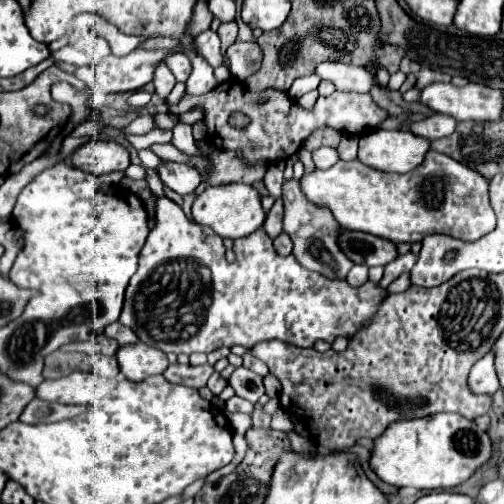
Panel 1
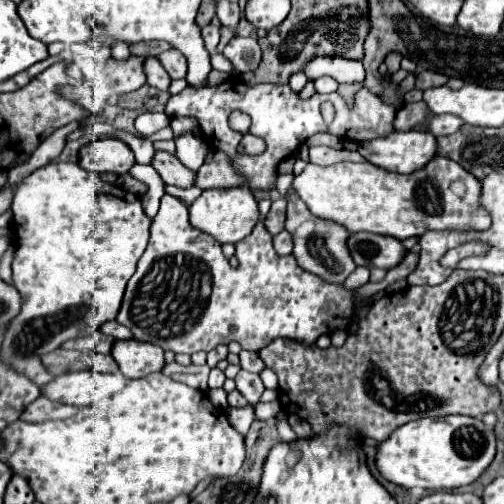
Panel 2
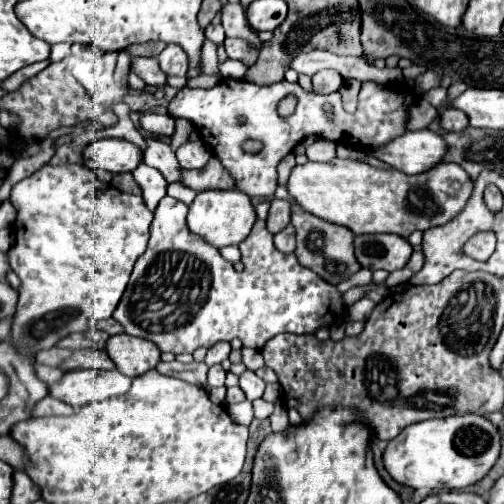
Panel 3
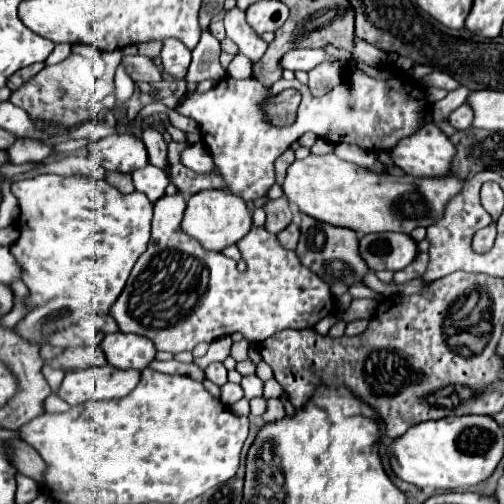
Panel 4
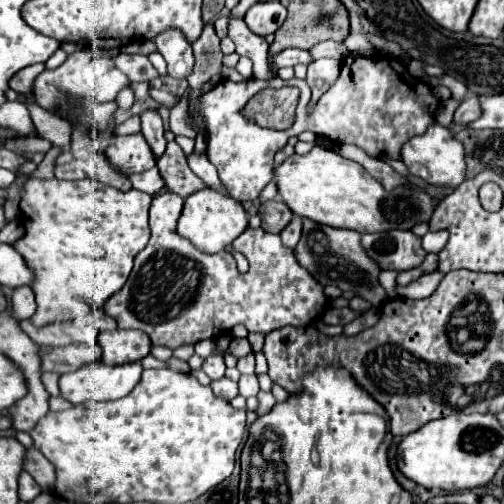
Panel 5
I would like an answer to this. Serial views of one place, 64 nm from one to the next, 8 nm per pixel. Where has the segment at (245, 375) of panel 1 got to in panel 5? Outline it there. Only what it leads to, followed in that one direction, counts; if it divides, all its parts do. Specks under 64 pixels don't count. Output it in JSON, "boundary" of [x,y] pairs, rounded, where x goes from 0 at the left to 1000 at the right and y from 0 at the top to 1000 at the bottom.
{"boundary":[[[500,742],[500,746],[480,746],[476,758],[472,758],[472,766],[476,766],[476,782],[480,782],[484,790],[508,786],[508,782],[516,778],[516,762],[512,762],[512,746],[508,746],[508,742]]]}

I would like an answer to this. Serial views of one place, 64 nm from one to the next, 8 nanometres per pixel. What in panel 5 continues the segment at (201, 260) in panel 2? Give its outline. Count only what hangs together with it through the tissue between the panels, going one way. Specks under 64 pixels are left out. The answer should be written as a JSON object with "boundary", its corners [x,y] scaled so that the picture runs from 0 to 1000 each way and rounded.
{"boundary":[[[321,381],[302,397],[298,409],[298,480],[294,488],[270,508],[262,544],[246,571],[230,579],[214,599],[206,619],[222,627],[238,651],[250,655],[282,655],[298,667],[302,683],[329,687],[349,694],[365,683],[389,683],[409,671],[433,671],[444,659],[456,659],[468,643],[480,643],[492,659],[528,663],[552,655],[560,647],[607,647],[619,635],[639,631],[647,611],[647,583],[639,563],[587,520],[587,508],[575,492],[556,480],[552,464],[532,464],[520,452],[492,450],[464,480],[464,498],[480,502],[494,520],[488,544],[468,536],[468,520],[452,500],[409,504],[393,492],[381,492],[373,476],[365,476],[349,460],[349,444],[365,409],[365,393],[349,389],[345,381]]]}

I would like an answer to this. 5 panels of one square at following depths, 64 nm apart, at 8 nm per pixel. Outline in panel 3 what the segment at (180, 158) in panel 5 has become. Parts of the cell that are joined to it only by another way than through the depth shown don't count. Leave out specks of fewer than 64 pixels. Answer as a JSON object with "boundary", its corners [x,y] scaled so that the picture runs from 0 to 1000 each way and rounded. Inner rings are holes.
{"boundary":[[[353,238],[353,242],[345,246],[345,266],[341,266],[341,294],[349,298],[357,286],[365,286],[365,282],[373,278],[377,262],[381,262],[381,242],[373,242],[373,246],[357,246],[357,238]],[[421,310],[421,317],[397,333],[397,337],[365,337],[365,361],[373,373],[401,381],[401,377],[460,377],[468,361],[460,361],[460,349],[452,349],[452,337],[437,325],[433,310]]]}

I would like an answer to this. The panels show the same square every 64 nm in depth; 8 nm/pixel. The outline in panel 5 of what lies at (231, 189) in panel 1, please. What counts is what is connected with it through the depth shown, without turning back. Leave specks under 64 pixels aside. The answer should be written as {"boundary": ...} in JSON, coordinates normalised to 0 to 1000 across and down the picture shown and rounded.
{"boundary":[[[405,373],[381,389],[369,393],[361,429],[353,437],[353,464],[373,472],[381,484],[389,484],[401,500],[437,500],[452,484],[460,484],[488,452],[492,452],[492,421],[484,417],[480,401],[464,397],[452,385],[429,381],[421,373]]]}

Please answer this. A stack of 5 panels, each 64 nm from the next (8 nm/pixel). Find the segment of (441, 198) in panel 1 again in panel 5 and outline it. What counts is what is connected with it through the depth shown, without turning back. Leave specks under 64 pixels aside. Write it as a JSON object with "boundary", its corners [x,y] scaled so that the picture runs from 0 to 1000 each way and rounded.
{"boundary":[[[623,290],[607,310],[591,310],[591,306],[575,310],[560,329],[548,333],[544,357],[552,365],[560,397],[571,405],[571,413],[583,425],[615,433],[631,444],[706,456],[714,464],[762,460],[762,456],[813,456],[817,448],[825,448],[833,440],[853,440],[857,421],[865,417],[865,405],[877,393],[877,389],[853,389],[837,369],[825,369],[825,365],[790,369],[786,377],[770,381],[770,377],[762,377],[762,369],[750,357],[730,349],[714,325],[671,310],[663,298],[643,298],[631,290]]]}

